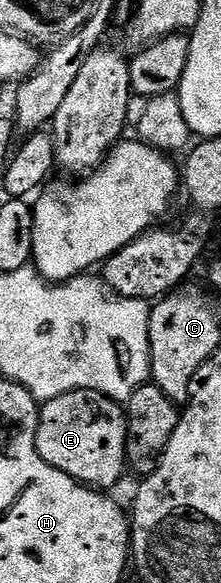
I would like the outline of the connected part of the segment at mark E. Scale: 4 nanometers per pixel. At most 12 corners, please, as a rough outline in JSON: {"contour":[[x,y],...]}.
{"contour":[[70,391],[42,404],[35,447],[79,483],[126,469],[127,417]]}

